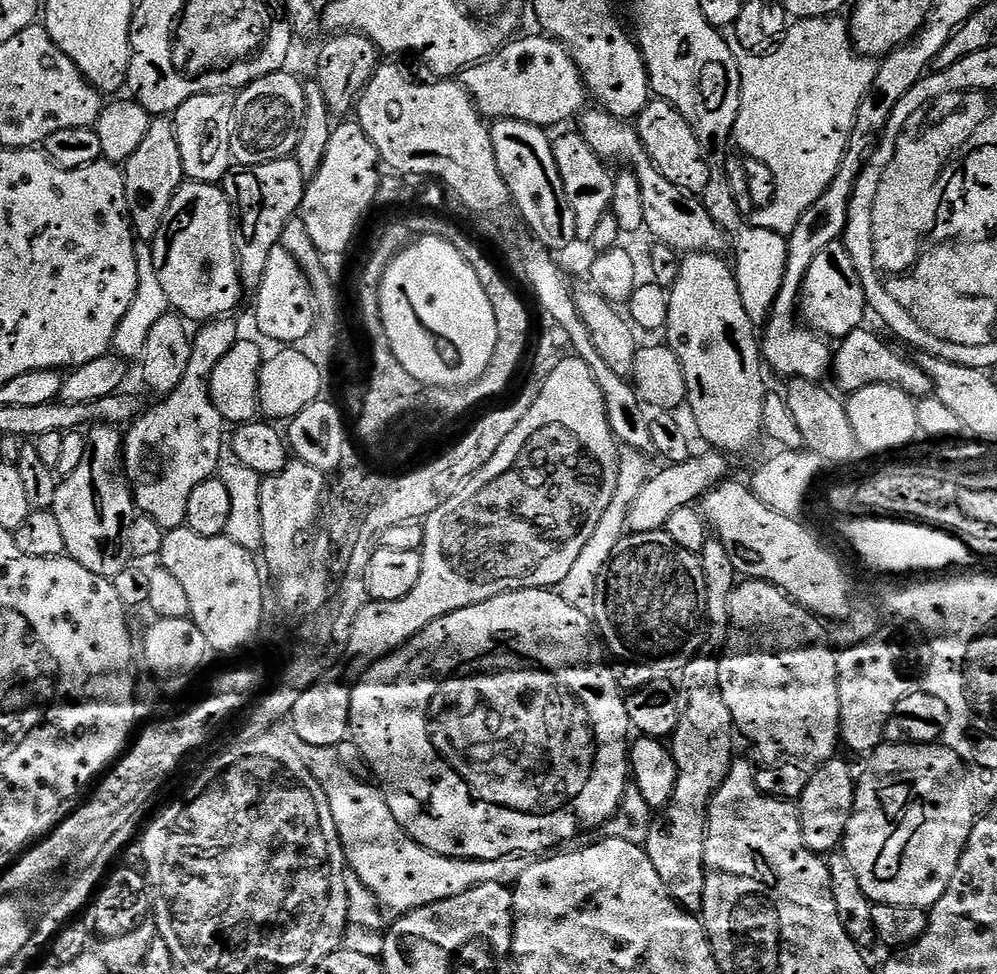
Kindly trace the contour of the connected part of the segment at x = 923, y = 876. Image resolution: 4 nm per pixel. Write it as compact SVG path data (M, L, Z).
M881 743L867 757L868 769L859 773L852 817L844 831L842 851L850 862L850 870L858 874L862 890L866 890L875 903L931 910L938 898L946 894L946 886L950 886L950 878L954 878L954 870L958 870L958 862L978 819L977 797L964 761L943 743L888 743Z

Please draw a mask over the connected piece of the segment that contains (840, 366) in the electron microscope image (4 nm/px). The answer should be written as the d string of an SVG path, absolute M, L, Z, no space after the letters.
M864 326L855 328L835 345L830 369L831 375L836 375L835 387L841 393L851 394L862 390L862 386L893 384L913 398L927 397L933 391L932 380L920 369L919 363L915 359L907 360L906 357L899 356L882 337L875 336L866 329Z

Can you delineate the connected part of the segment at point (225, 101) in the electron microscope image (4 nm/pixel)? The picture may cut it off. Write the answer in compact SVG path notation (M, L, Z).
M228 90L191 96L176 109L174 123L185 177L188 180L201 180L203 184L223 181L234 164L230 138L236 125L236 96Z

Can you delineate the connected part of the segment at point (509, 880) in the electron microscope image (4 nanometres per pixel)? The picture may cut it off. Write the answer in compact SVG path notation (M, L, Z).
M297 743L296 749L298 758L306 762L306 770L310 770L318 786L322 786L326 802L330 802L330 814L334 814L334 822L338 826L347 867L358 874L362 882L366 882L381 909L389 913L392 911L392 914L403 914L483 884L512 886L528 869L529 861L523 855L503 856L493 860L459 860L426 850L409 838L406 830L402 830L383 791L375 783L372 785L359 780L340 761L341 753L337 749L302 743Z

